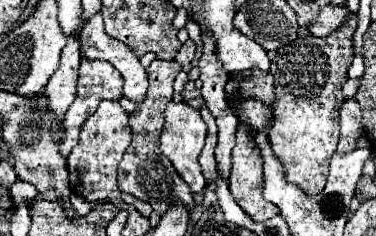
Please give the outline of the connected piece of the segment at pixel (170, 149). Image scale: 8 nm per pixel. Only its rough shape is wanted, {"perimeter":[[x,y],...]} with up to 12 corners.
{"perimeter":[[187,103],[167,105],[161,151],[189,185],[205,189],[199,153],[207,125]]}

